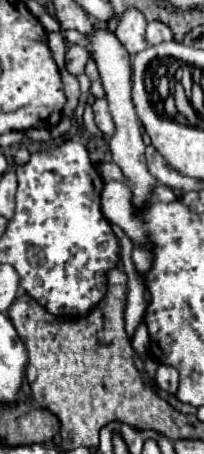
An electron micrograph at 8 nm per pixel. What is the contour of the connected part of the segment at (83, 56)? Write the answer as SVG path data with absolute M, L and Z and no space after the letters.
M78 44L70 46L68 52L66 52L66 68L68 68L68 72L74 74L74 76L80 76L84 72L84 66L86 66L88 58L90 58L90 54L88 54L88 50L84 46L78 46Z

